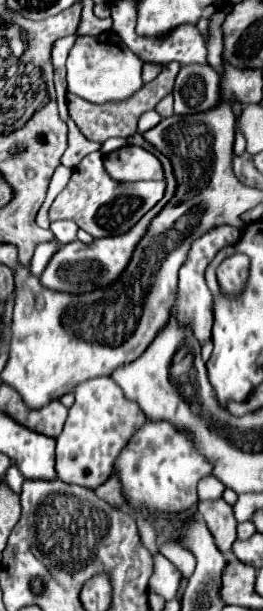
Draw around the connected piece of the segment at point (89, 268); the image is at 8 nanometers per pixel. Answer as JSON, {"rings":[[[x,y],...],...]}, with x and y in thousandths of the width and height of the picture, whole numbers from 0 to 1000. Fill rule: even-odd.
{"rings":[[[529,218],[498,221],[483,231],[490,231],[498,237],[529,237],[529,241],[551,241],[551,244],[582,247],[620,270],[624,286],[635,290],[635,293],[627,293],[635,306],[620,326],[612,326],[589,339],[570,342],[490,381],[475,381],[475,385],[460,385],[460,388],[354,391],[354,398],[338,398],[338,401],[323,401],[323,398],[308,398],[308,394],[278,394],[278,398],[232,401],[224,411],[194,421],[179,440],[171,440],[163,450],[156,450],[156,463],[163,463],[179,473],[247,476],[247,480],[331,480],[331,476],[354,476],[354,473],[369,473],[369,470],[399,470],[399,466],[430,463],[430,460],[475,444],[475,437],[490,434],[521,398],[544,391],[544,385],[559,381],[559,375],[567,375],[567,368],[574,368],[574,358],[582,358],[582,355],[643,332],[643,326],[665,319],[673,296],[665,296],[665,283],[658,283],[658,277],[650,277],[650,264],[643,264],[627,254],[612,254],[589,241],[574,241]]]}

